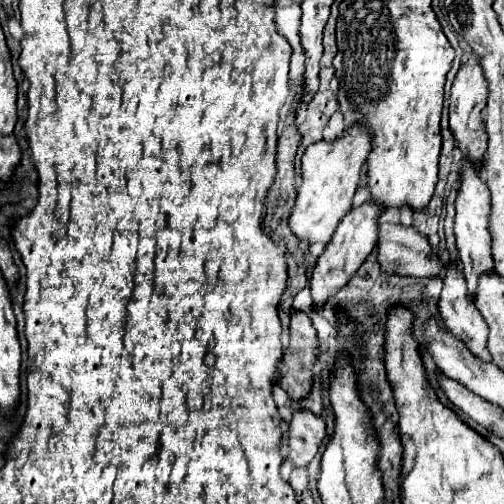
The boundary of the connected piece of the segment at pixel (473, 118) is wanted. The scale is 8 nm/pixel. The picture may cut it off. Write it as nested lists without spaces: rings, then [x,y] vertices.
[[[469,52],[467,60],[461,64],[459,72],[455,74],[455,82],[451,88],[451,104],[449,104],[449,124],[455,132],[455,138],[459,142],[459,148],[465,152],[469,152],[469,158],[473,164],[477,164],[485,150],[487,150],[487,134],[483,132],[483,120],[481,120],[481,110],[485,108],[487,102],[487,94],[489,88],[485,84],[483,72],[481,72],[481,64],[477,64],[477,56],[473,56],[473,52]]]

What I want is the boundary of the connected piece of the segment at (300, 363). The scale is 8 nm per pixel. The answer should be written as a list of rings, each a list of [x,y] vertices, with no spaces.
[[[291,312],[291,332],[289,346],[283,356],[283,364],[287,372],[279,376],[279,386],[293,400],[303,400],[313,382],[313,364],[315,364],[315,346],[317,346],[317,330],[311,324],[311,318],[301,312]]]

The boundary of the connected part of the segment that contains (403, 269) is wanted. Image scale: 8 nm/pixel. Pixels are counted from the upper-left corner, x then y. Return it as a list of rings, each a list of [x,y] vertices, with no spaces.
[[[379,224],[379,242],[377,242],[377,262],[385,274],[399,276],[435,276],[443,270],[443,262],[433,254],[425,236],[417,230],[407,228],[403,224]]]

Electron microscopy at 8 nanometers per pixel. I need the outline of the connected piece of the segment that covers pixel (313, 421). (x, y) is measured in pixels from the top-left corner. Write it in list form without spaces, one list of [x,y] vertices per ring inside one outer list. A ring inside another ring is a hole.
[[[305,408],[295,410],[291,420],[285,422],[283,438],[289,446],[289,454],[285,460],[295,466],[307,466],[313,460],[323,436],[325,436],[323,418],[315,416]]]

